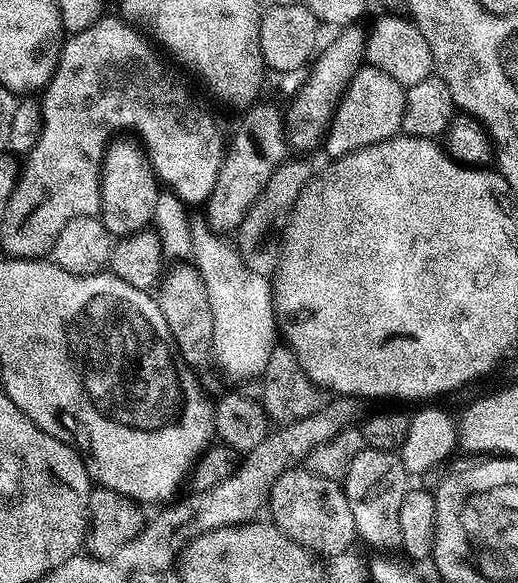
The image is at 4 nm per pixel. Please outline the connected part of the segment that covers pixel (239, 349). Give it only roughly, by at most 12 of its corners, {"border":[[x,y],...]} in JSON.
{"border":[[205,217],[190,254],[212,305],[214,354],[258,375],[279,342],[273,284]]}

